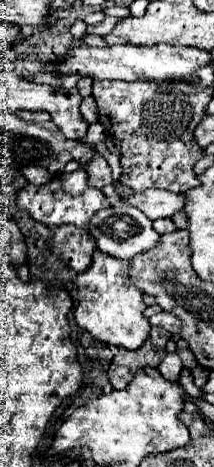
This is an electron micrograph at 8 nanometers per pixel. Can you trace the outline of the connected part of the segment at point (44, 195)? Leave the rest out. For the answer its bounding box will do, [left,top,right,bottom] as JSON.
[17,167,110,227]

